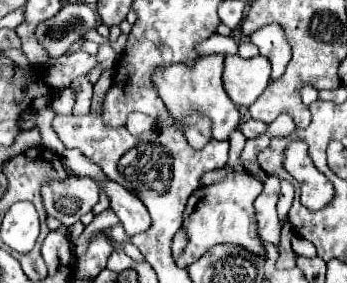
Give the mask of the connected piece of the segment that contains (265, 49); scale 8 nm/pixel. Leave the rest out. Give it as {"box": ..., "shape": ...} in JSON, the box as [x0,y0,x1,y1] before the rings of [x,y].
{"box":[251,24,291,80],"shape":[[[269,24],[257,30],[251,36],[251,42],[259,48],[259,54],[265,56],[273,64],[271,80],[277,80],[283,76],[289,60],[291,60],[291,48],[287,46],[283,28],[279,24]]]}

